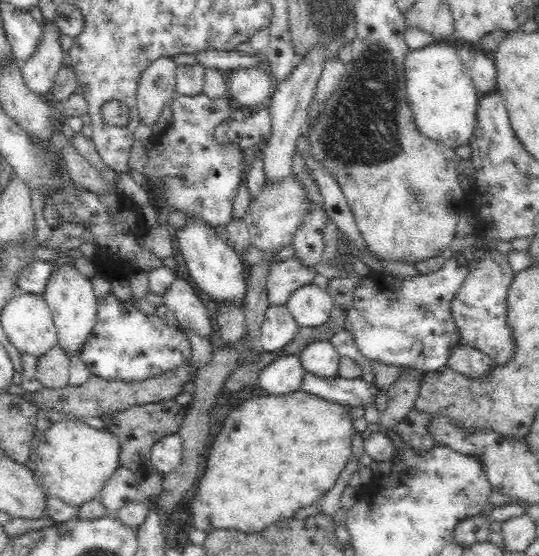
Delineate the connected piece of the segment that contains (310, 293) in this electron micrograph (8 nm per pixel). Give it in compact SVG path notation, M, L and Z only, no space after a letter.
M310 283L295 290L285 306L300 328L309 328L329 320L334 302L327 290Z

